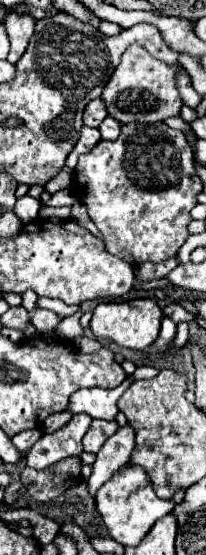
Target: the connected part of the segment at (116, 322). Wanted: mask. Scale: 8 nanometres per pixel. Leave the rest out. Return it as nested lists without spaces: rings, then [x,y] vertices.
[[[132,299],[132,301],[118,301],[118,303],[100,303],[94,309],[90,329],[96,335],[96,339],[114,341],[120,347],[142,351],[148,349],[160,333],[160,321],[164,313],[160,305],[154,299]]]

